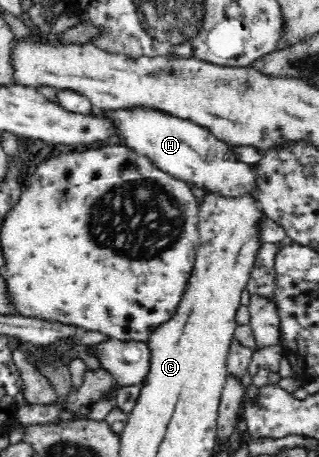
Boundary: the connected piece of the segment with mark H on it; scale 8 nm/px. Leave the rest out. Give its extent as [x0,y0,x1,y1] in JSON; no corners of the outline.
[101,105,256,195]

